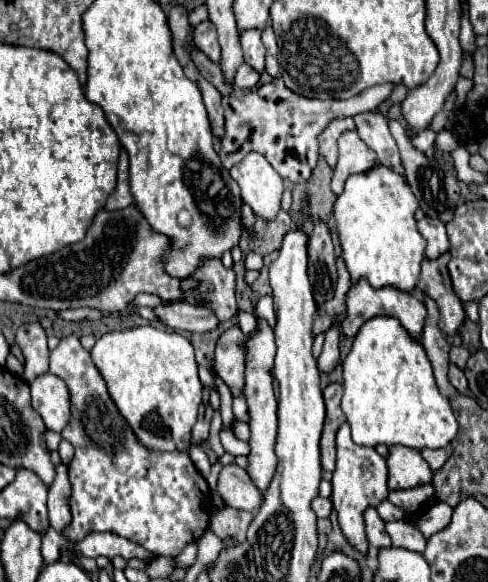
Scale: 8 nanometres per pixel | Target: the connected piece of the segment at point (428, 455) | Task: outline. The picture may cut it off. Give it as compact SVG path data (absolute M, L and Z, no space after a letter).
M449 444L449 446L445 446L445 448L435 448L435 450L425 448L421 454L423 454L423 458L427 460L429 468L435 472L435 470L439 470L439 468L445 464L445 460L451 456L451 452L453 452L453 446Z

